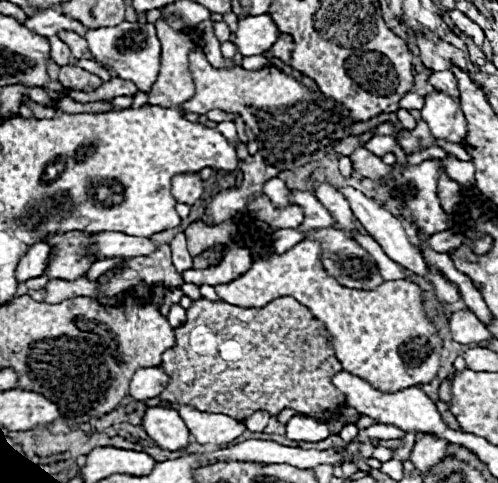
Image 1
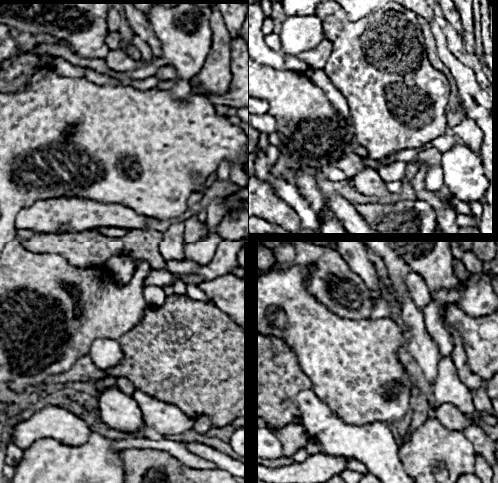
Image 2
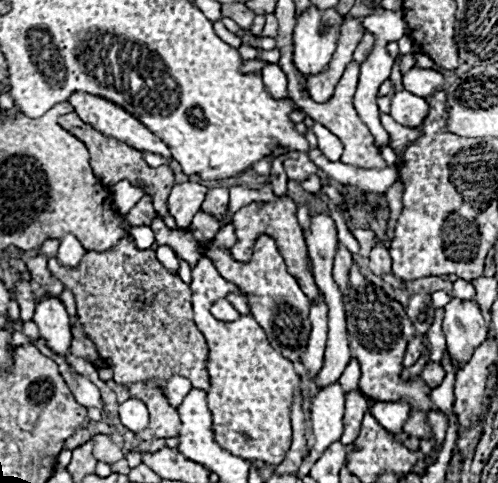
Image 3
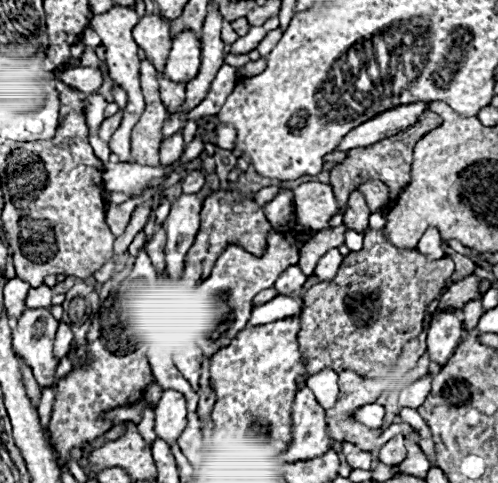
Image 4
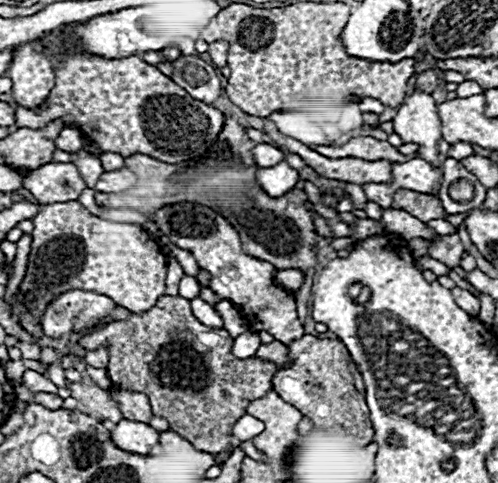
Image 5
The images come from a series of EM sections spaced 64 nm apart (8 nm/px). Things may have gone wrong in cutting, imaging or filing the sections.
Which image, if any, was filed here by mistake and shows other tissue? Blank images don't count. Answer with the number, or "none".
none

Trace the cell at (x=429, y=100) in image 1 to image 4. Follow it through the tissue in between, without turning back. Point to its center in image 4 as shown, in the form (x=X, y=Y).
(x=33, y=339)

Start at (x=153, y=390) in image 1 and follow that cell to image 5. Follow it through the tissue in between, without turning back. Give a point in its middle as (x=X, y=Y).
(x=245, y=429)

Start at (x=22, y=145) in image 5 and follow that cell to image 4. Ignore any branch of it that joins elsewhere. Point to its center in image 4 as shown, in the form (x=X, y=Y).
(x=131, y=452)

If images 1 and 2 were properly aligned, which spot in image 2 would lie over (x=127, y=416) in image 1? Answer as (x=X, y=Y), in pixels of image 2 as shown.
(x=82, y=380)

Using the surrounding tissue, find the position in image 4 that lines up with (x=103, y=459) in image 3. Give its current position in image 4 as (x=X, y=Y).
(x=394, y=459)

